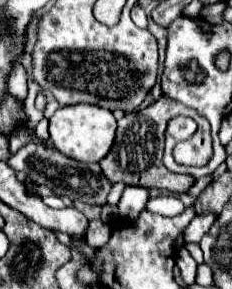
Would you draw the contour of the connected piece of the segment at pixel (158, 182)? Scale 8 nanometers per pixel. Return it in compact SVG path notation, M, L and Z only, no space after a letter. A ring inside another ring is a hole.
M161 95L159 101L149 105L147 109L127 113L123 119L117 121L117 135L113 141L113 149L99 161L105 177L111 183L123 181L125 185L137 185L145 189L167 189L185 193L193 185L193 177L189 175L177 175L165 169L161 157L163 157L163 133L167 129L169 119L175 115L197 115L193 109L173 101L171 97Z

